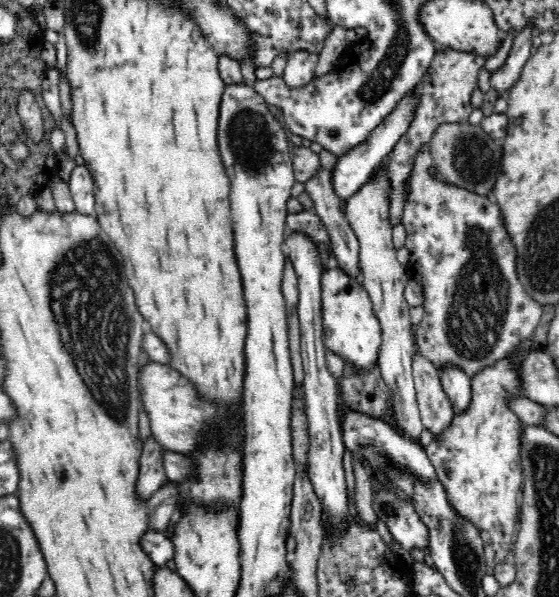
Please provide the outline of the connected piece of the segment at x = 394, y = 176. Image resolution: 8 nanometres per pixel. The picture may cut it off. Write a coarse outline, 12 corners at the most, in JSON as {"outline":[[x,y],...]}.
{"outline":[[444,48],[414,86],[404,136],[370,178],[391,188],[388,221],[402,224],[415,158],[441,124],[472,110],[484,57]]}

